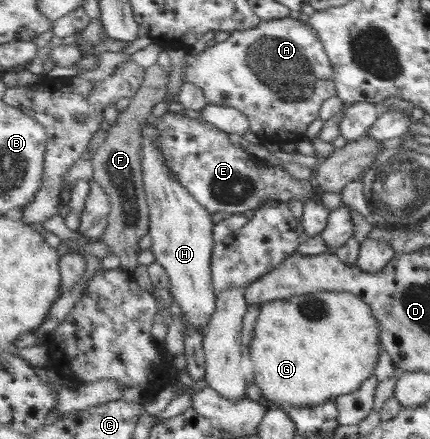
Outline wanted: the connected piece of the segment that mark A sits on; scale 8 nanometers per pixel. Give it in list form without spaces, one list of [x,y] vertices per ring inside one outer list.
[[[283,18],[262,21],[259,27],[251,30],[236,30],[227,39],[215,45],[208,44],[200,55],[186,52],[185,76],[182,84],[192,84],[201,88],[211,104],[238,108],[247,115],[250,130],[261,140],[278,144],[297,144],[306,140],[305,132],[311,122],[320,118],[323,103],[338,94],[335,85],[335,72],[330,55],[324,49],[322,39],[306,19]]]

